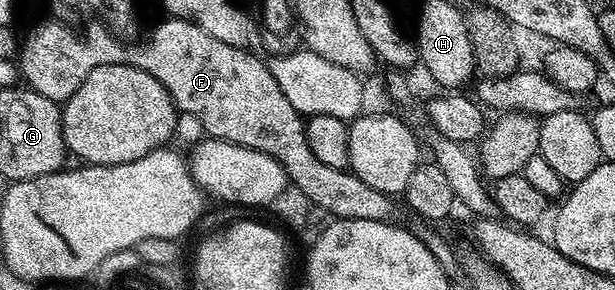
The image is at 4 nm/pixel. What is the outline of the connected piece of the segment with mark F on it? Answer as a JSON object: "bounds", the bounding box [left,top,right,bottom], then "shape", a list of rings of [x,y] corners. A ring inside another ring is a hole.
{"bounds":[17,16,396,222],"shape":[[[50,16],[44,17],[44,22],[37,23],[27,35],[25,33],[22,35],[21,45],[17,55],[17,65],[22,81],[26,83],[30,89],[36,90],[41,96],[49,96],[49,100],[63,104],[77,92],[78,86],[81,85],[82,81],[85,80],[87,76],[89,76],[89,72],[97,68],[98,65],[119,64],[135,66],[137,69],[143,69],[145,72],[149,73],[150,76],[156,77],[157,80],[164,85],[169,96],[172,97],[172,102],[178,110],[178,113],[183,116],[188,114],[189,117],[196,118],[196,120],[203,125],[204,131],[202,133],[204,135],[220,138],[221,140],[232,142],[233,144],[244,146],[245,148],[253,148],[257,152],[265,152],[269,156],[276,158],[276,160],[286,168],[290,185],[303,192],[312,207],[317,208],[317,206],[320,206],[325,213],[331,214],[327,216],[330,216],[332,219],[352,218],[353,220],[390,222],[396,217],[394,215],[395,206],[391,203],[394,201],[392,201],[385,192],[377,192],[377,188],[369,188],[369,184],[365,184],[365,180],[361,180],[358,176],[352,174],[350,169],[338,170],[337,168],[329,168],[329,164],[321,164],[321,160],[317,160],[317,156],[313,156],[313,148],[309,148],[309,140],[307,139],[307,127],[305,125],[304,115],[297,113],[293,108],[293,104],[289,104],[289,100],[285,100],[285,92],[281,92],[280,86],[277,85],[277,80],[273,80],[273,72],[266,61],[262,62],[257,55],[250,54],[252,52],[250,49],[234,46],[233,44],[225,44],[225,40],[217,40],[217,36],[209,36],[209,32],[205,32],[205,28],[201,28],[195,22],[186,22],[180,18],[173,18],[170,16],[164,17],[164,19],[164,22],[157,23],[156,26],[140,40],[140,42],[131,42],[135,40],[128,40],[126,37],[116,34],[110,26],[99,20],[94,20],[95,22],[89,23],[88,26],[84,28],[83,34],[78,34],[78,32],[75,31],[76,27],[74,25],[57,22]]]}

